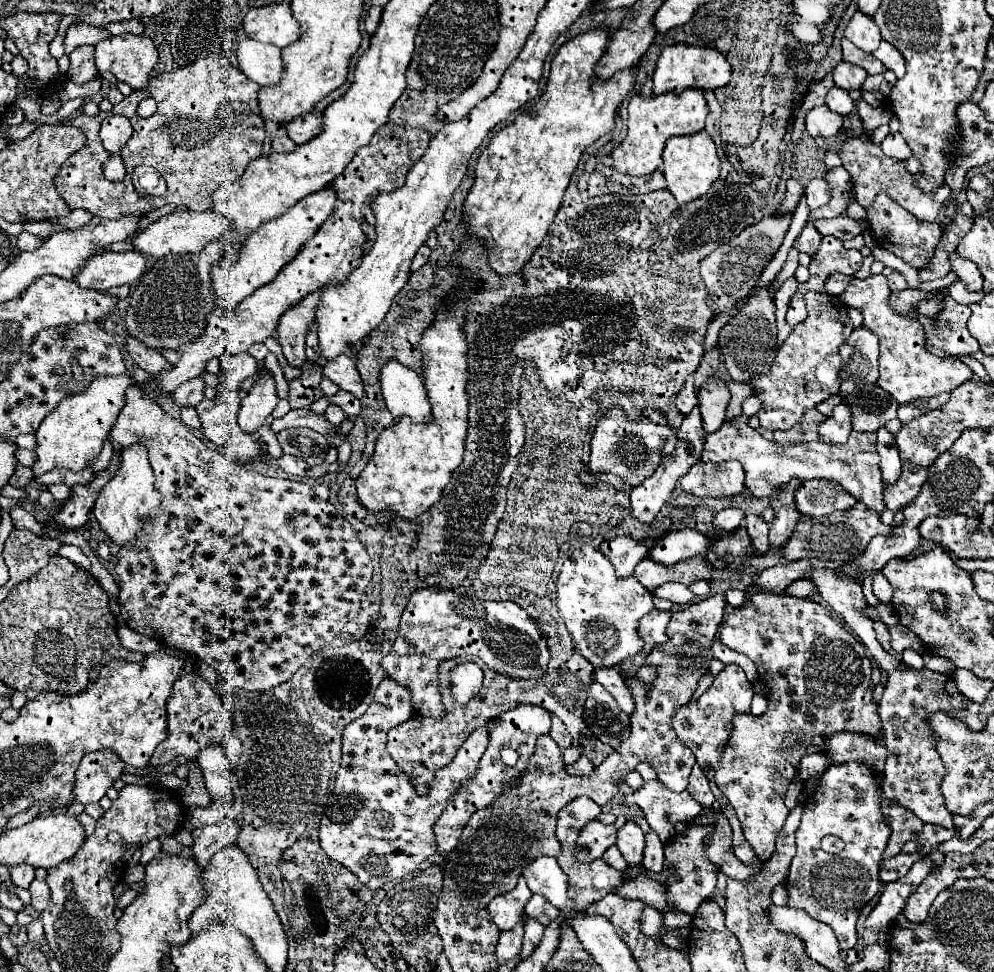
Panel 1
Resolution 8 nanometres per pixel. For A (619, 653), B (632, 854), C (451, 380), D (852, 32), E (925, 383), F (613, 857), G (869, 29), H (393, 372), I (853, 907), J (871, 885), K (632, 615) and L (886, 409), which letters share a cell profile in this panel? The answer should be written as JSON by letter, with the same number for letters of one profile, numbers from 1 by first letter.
{"A":1,"B":2,"C":3,"D":4,"E":5,"F":6,"G":4,"H":7,"I":8,"J":8,"K":1,"L":9}

